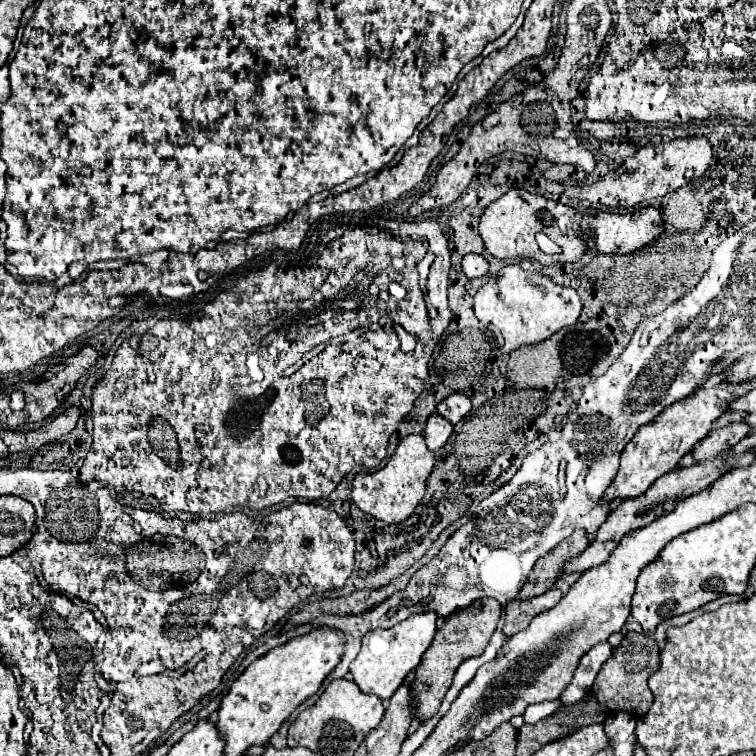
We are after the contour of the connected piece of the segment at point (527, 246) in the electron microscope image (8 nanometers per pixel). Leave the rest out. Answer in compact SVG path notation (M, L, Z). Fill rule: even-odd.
M510 188L504 196L500 196L498 200L490 202L484 210L484 214L480 216L480 224L478 224L478 230L480 230L480 236L488 248L488 252L494 256L494 258L532 258L532 260L538 260L540 264L548 266L552 262L576 262L584 252L586 252L586 242L576 234L576 210L570 208L570 206L564 206L560 202L554 202L554 200L548 200L544 196L538 196L538 194L530 194L526 190L520 190L520 188ZM536 232L544 232L550 236L550 240L554 240L560 248L562 248L562 254L544 254L538 244L536 244Z

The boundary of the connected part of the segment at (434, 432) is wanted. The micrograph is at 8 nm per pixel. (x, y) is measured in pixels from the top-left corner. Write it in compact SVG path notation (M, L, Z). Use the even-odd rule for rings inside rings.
M438 414L428 416L426 428L424 428L424 442L430 450L438 450L446 444L446 440L452 434L452 424L446 418L440 418Z

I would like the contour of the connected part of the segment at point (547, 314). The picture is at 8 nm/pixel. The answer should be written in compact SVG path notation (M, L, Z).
M504 266L498 276L486 282L474 296L474 312L482 324L494 324L502 336L502 352L512 352L524 344L538 344L578 320L582 310L580 296L574 288L558 286L548 276L528 272L520 266Z

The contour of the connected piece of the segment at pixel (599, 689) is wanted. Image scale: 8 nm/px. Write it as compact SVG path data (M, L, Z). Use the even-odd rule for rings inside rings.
M628 632L624 636L624 640L620 642L620 646L614 648L612 656L602 664L602 668L594 680L592 692L596 694L600 704L610 708L612 712L622 710L622 712L632 714L634 718L642 718L654 700L652 692L648 688L648 678L658 670L658 662L660 662L660 654L658 654L656 640L646 634Z

